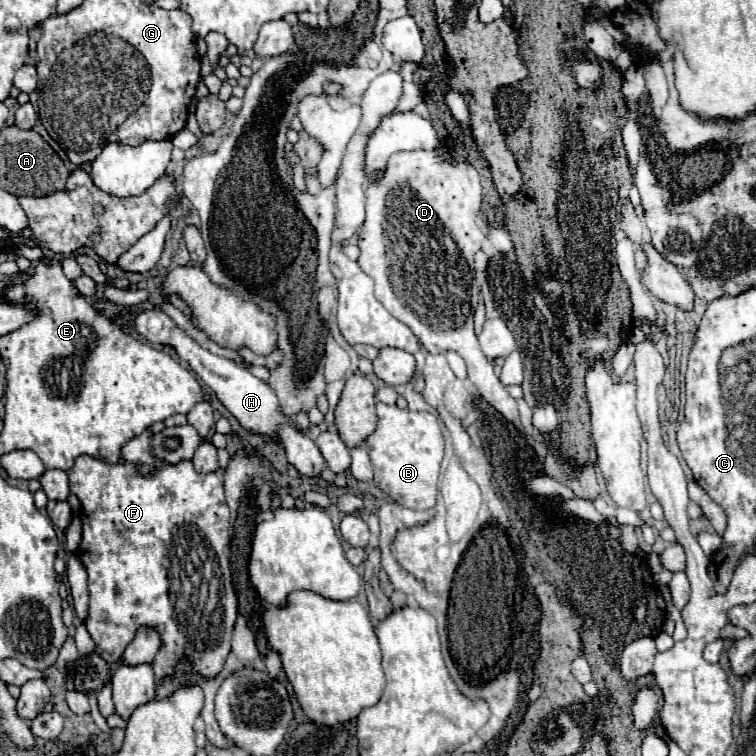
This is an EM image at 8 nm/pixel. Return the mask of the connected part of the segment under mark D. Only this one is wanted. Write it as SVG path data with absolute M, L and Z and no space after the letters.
M410 151L392 155L382 177L370 183L366 189L368 203L366 221L358 239L358 265L376 281L376 297L382 301L382 305L398 321L406 323L412 329L424 351L460 353L468 365L470 381L476 385L478 393L508 421L518 421L516 401L508 395L504 385L494 375L494 369L480 351L478 339L474 335L474 311L480 301L480 287L474 281L474 253L486 239L478 219L482 197L480 193L480 175L470 163L440 163L434 151Z

